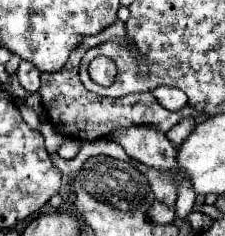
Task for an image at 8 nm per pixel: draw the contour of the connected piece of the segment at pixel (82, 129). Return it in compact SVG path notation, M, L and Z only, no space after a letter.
M116 19L112 25L108 25L104 31L100 31L96 35L84 37L82 43L70 53L66 65L60 71L42 73L42 77L40 77L42 85L40 85L38 93L42 99L42 107L48 115L48 121L52 121L52 125L56 127L58 133L72 137L72 139L78 139L78 141L96 141L96 139L102 139L102 137L118 131L118 129L134 127L134 125L146 125L156 131L168 133L182 119L198 121L202 117L202 113L190 105L182 107L180 111L168 111L152 97L152 93L134 93L134 95L126 95L120 99L110 99L110 97L98 97L98 95L86 91L78 79L78 65L84 55L84 49L96 47L108 39L124 39L124 23L120 19Z

